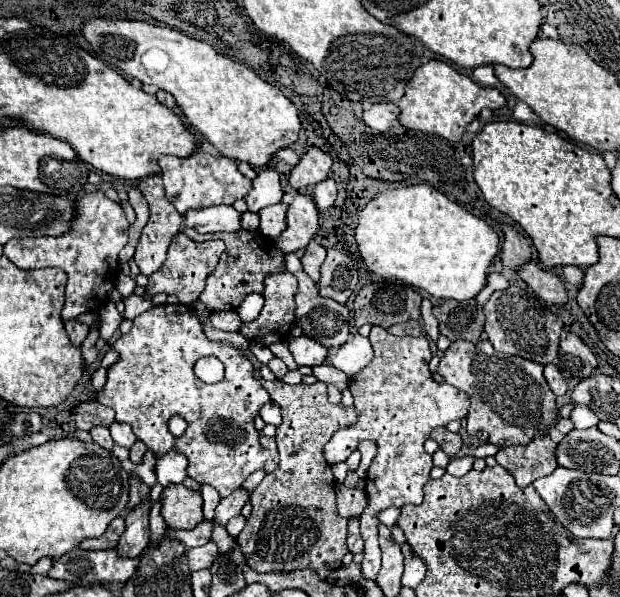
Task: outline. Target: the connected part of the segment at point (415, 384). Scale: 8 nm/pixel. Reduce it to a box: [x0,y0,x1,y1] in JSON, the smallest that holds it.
[324,325,469,579]

